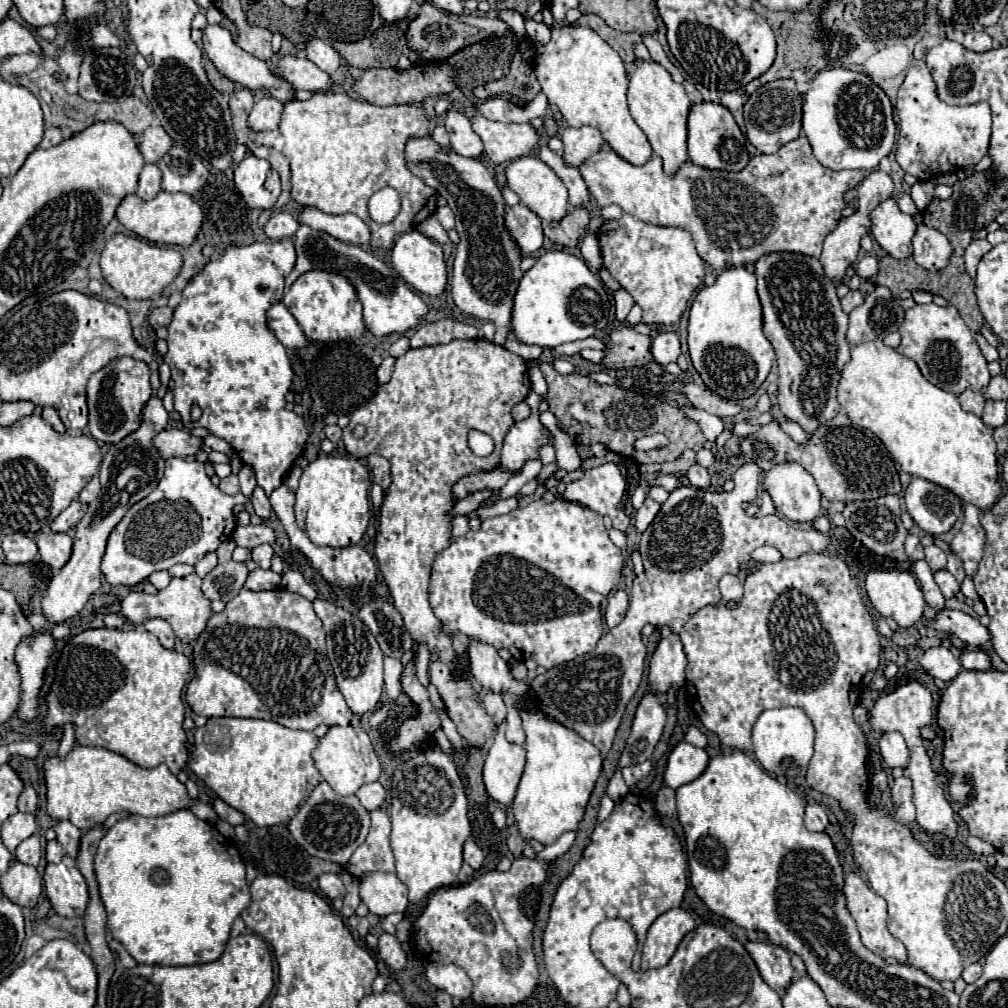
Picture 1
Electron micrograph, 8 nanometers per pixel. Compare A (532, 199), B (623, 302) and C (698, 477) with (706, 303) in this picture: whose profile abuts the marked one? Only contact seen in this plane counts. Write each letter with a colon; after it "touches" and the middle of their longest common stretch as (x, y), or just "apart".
A: apart
B: apart
C: apart

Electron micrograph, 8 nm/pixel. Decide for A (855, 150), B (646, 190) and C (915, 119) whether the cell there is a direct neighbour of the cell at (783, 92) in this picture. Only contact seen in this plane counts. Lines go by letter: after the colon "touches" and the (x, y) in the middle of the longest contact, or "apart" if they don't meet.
A: touches (801, 113)
B: touches (780, 147)
C: apart

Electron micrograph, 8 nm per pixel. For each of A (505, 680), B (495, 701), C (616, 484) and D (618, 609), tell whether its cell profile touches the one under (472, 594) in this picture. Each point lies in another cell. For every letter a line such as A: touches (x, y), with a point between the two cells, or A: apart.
A: touches (485, 643)
B: apart
C: touches (582, 505)
D: touches (604, 618)

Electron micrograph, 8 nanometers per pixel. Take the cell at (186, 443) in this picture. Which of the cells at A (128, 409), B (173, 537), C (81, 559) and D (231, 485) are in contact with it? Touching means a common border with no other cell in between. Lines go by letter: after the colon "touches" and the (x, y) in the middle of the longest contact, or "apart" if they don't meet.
A: apart
B: touches (179, 457)
C: touches (156, 446)
D: apart

